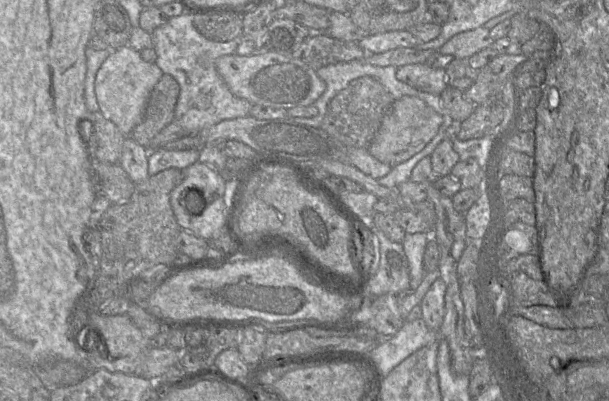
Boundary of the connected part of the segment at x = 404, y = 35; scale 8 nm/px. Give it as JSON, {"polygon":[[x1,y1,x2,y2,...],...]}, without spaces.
{"polygon":[[407,30,366,35,357,42,366,54,383,53,396,48,414,48,421,42]]}

